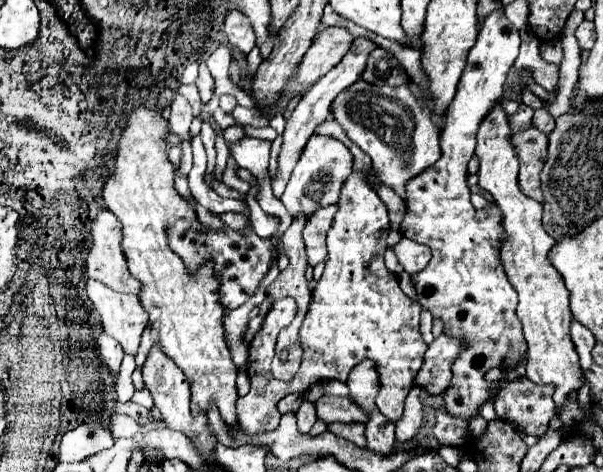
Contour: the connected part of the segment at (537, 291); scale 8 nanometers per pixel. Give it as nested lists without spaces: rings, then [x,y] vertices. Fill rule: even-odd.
[[[497,104],[491,110],[491,114],[481,122],[477,134],[475,156],[479,156],[481,160],[477,176],[479,176],[479,186],[491,192],[495,204],[501,208],[503,228],[509,234],[507,242],[503,242],[501,248],[501,260],[509,282],[519,294],[517,316],[523,324],[525,340],[529,346],[525,376],[533,384],[553,384],[555,386],[553,402],[557,404],[557,410],[561,410],[561,406],[565,406],[565,402],[569,400],[569,394],[579,392],[579,388],[585,384],[585,376],[569,334],[569,324],[571,324],[569,292],[565,288],[561,274],[553,268],[547,256],[549,250],[555,246],[555,240],[543,230],[541,224],[543,206],[519,190],[517,184],[519,160],[509,136],[511,136],[511,128],[507,124],[507,114]]]

